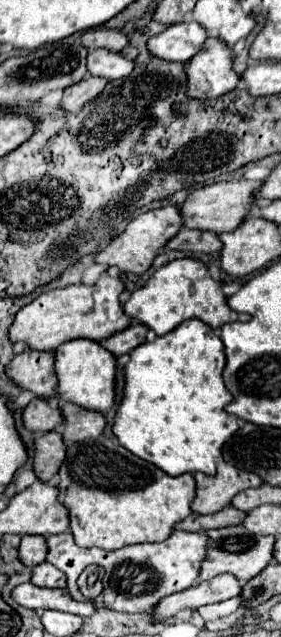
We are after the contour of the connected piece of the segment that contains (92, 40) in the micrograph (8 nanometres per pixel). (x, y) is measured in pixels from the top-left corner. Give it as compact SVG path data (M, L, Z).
M95 27L83 33L81 37L83 45L87 49L97 49L97 47L107 47L107 49L117 49L123 51L129 45L129 37L121 29L109 29L109 27Z

